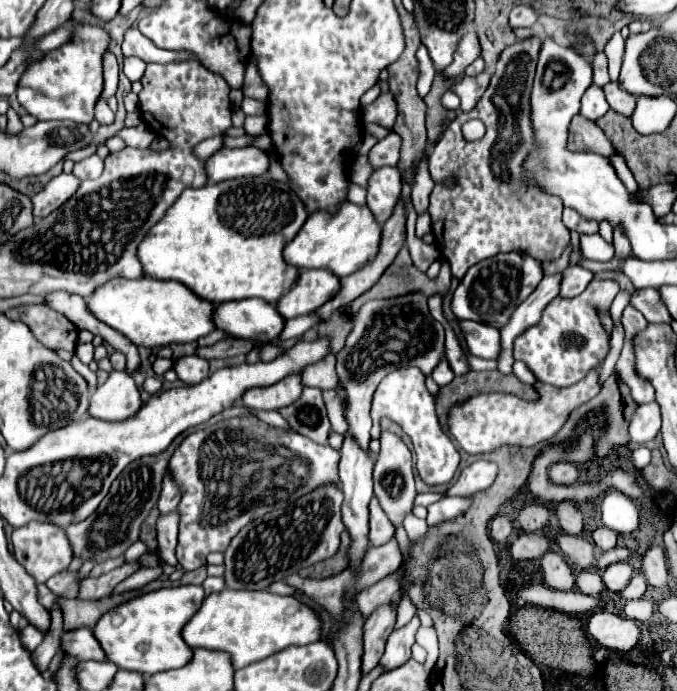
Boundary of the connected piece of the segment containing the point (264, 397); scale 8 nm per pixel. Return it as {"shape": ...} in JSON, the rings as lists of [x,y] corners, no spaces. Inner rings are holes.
{"shape":[[[291,376],[289,380],[281,380],[281,384],[273,384],[273,388],[253,388],[253,392],[245,392],[243,404],[255,412],[259,410],[279,412],[281,408],[299,400],[301,392],[303,392],[301,378]]]}

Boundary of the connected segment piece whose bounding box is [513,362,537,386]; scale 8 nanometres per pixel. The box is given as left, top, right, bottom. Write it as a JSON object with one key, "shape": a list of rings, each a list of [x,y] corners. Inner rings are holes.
{"shape":[[[515,362],[513,364],[513,372],[515,372],[515,376],[521,380],[521,382],[525,382],[525,384],[535,384],[537,382],[537,378],[533,376],[533,372],[527,368],[527,364],[525,362]]]}

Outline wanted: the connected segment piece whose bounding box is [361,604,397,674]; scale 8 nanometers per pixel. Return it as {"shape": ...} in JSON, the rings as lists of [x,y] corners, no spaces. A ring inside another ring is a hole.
{"shape":[[[385,604],[373,610],[373,614],[365,622],[365,632],[363,632],[363,674],[373,670],[383,652],[385,652],[385,642],[387,636],[393,632],[397,622],[397,608],[393,604]]]}

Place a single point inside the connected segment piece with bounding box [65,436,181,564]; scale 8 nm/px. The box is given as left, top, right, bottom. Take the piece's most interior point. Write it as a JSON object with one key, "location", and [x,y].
{"location":[114,526]}

